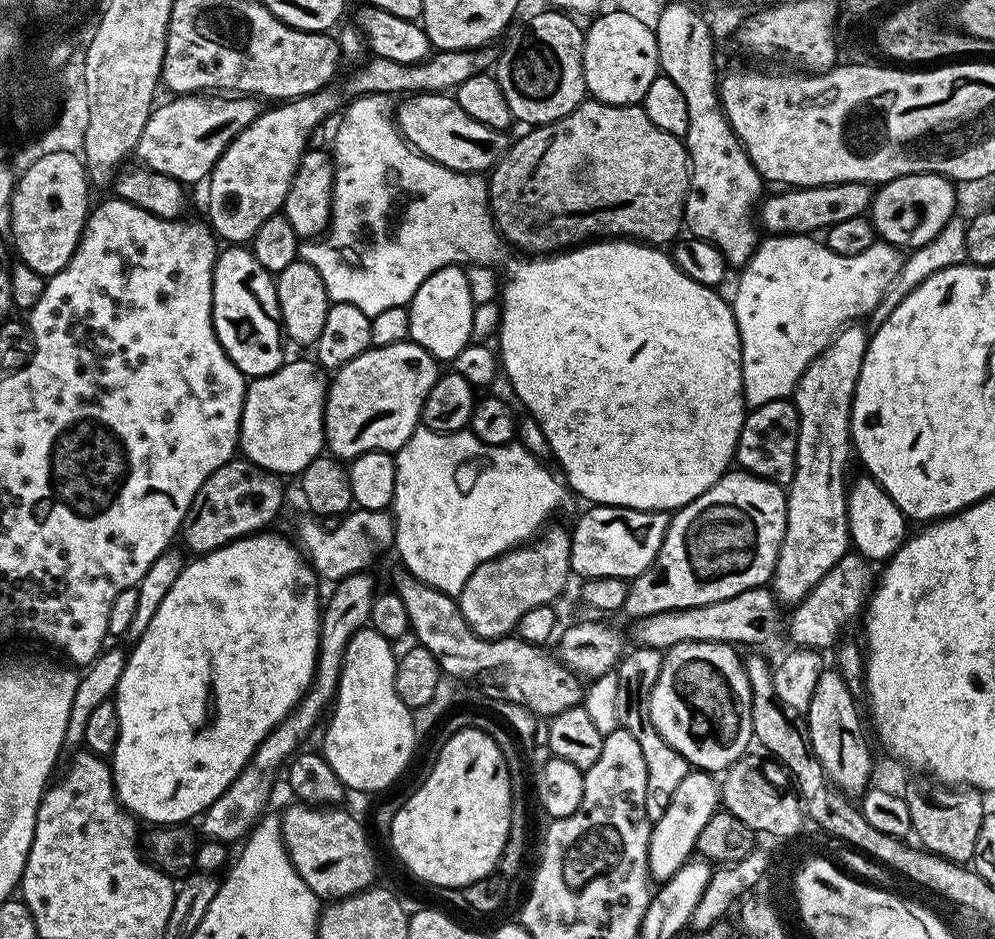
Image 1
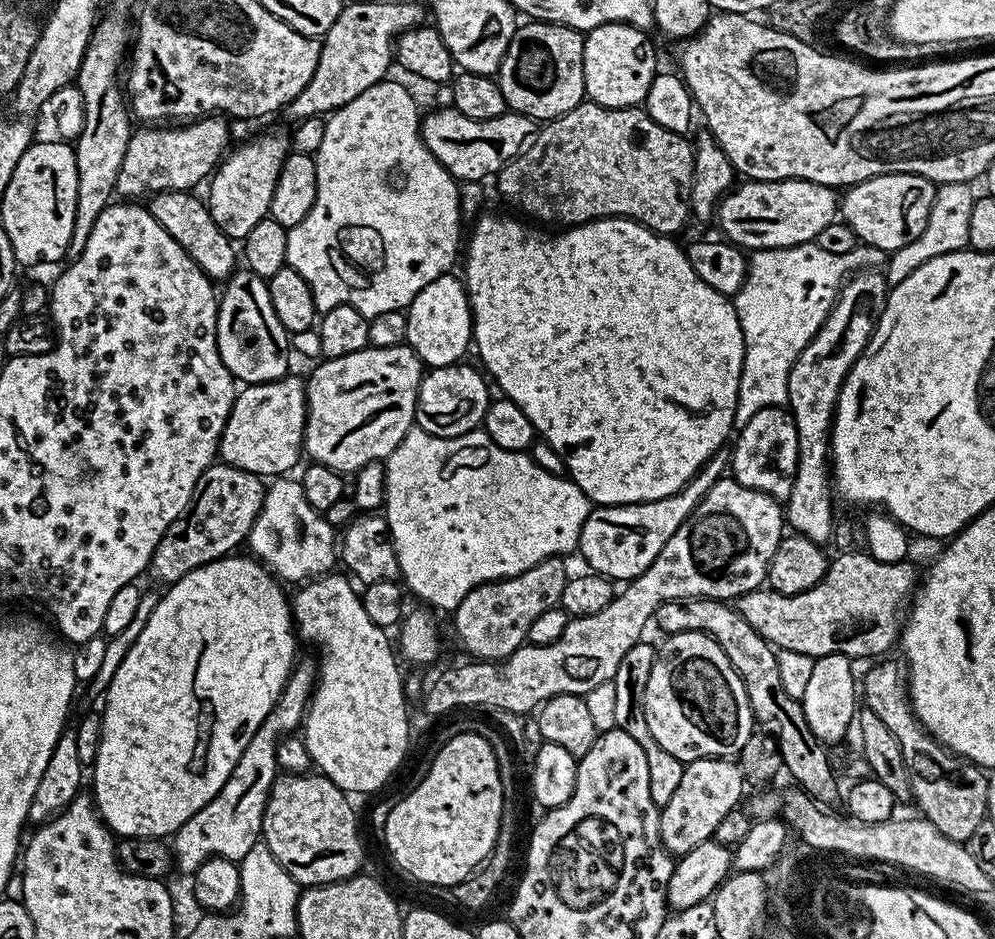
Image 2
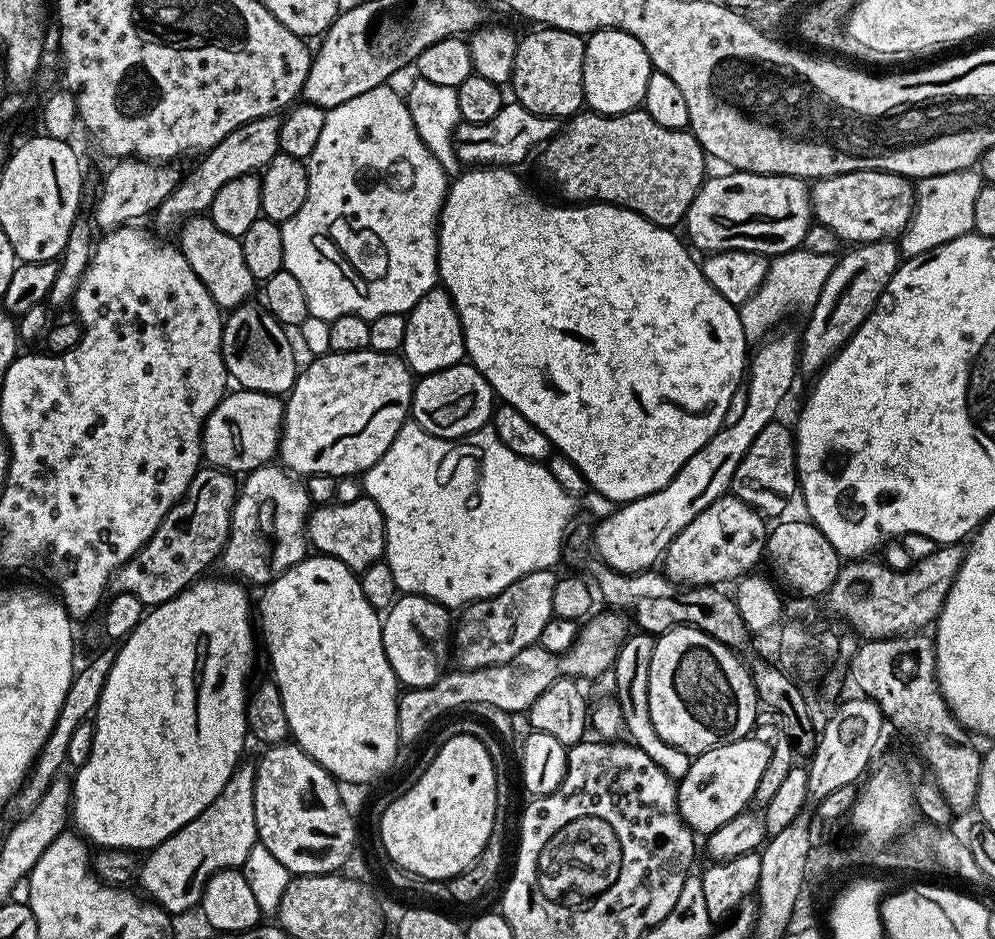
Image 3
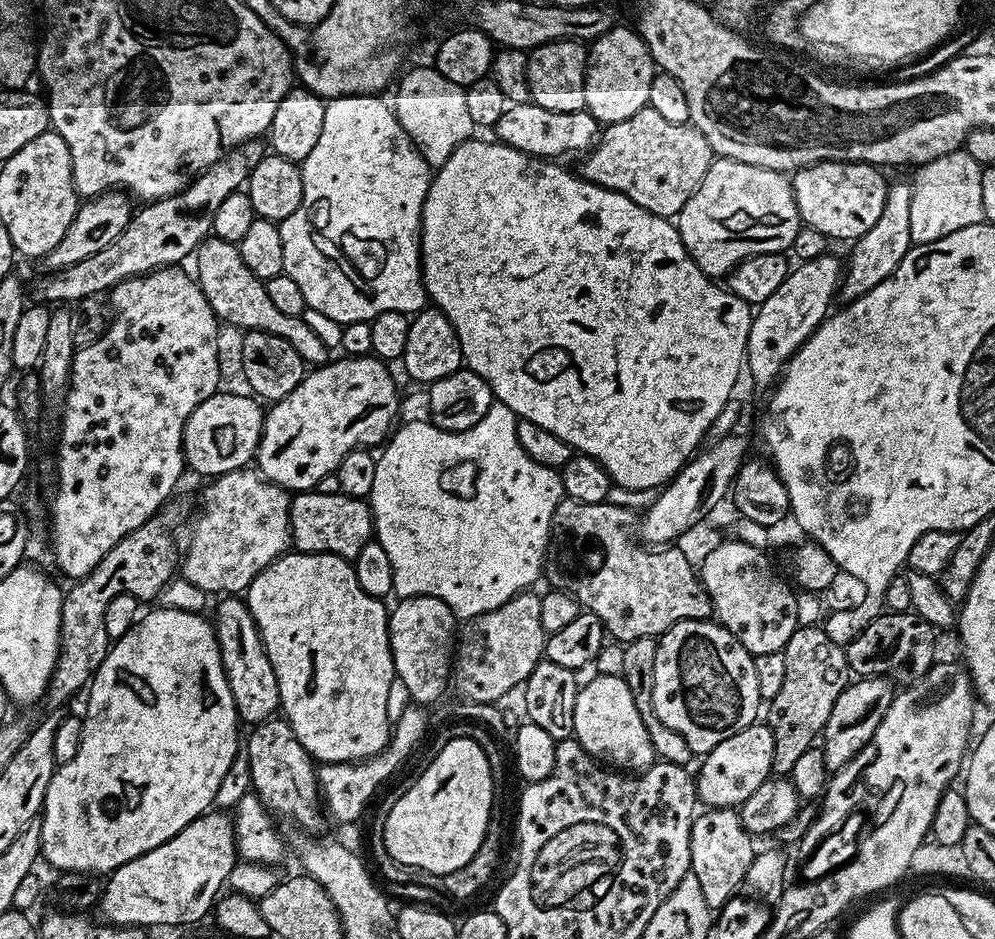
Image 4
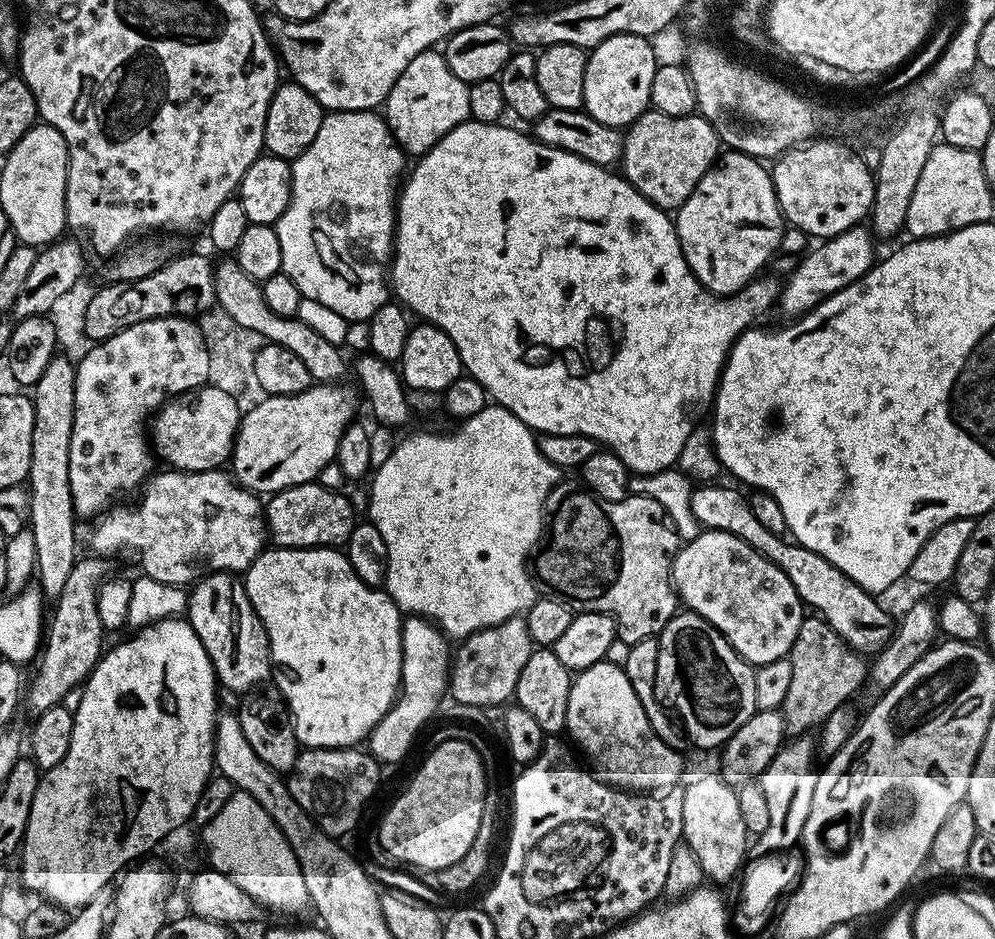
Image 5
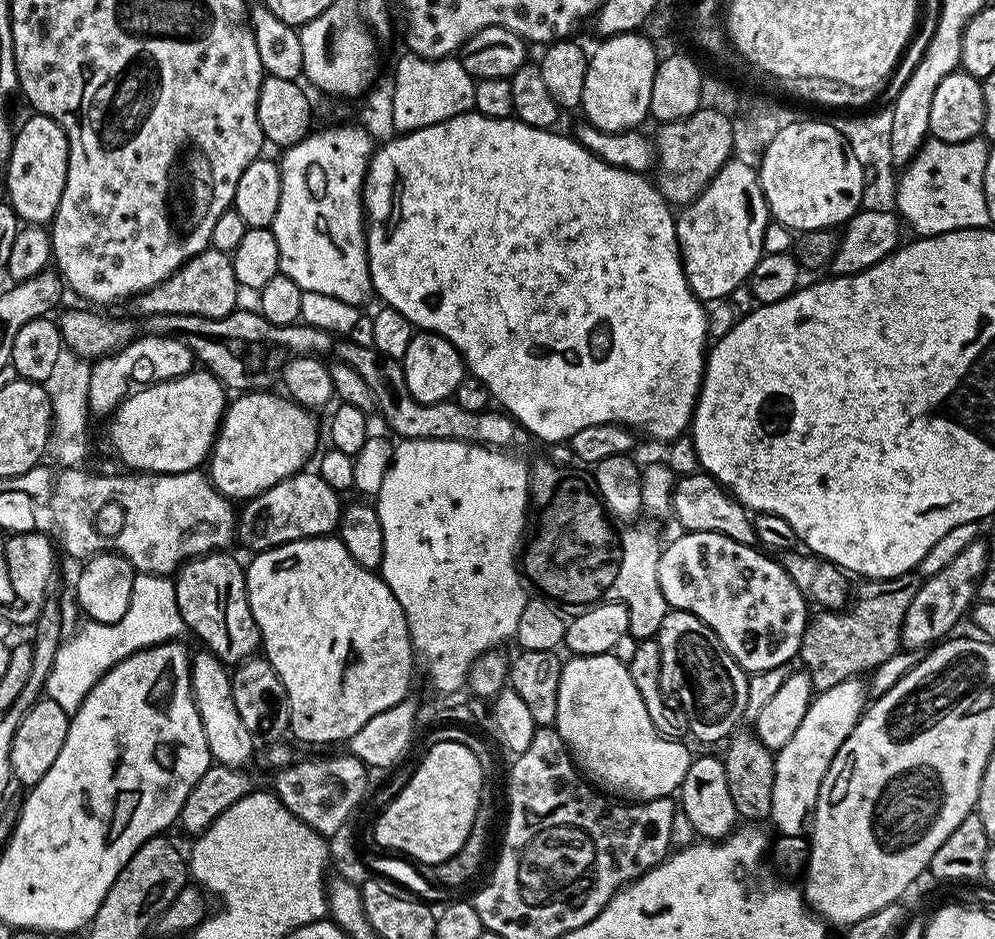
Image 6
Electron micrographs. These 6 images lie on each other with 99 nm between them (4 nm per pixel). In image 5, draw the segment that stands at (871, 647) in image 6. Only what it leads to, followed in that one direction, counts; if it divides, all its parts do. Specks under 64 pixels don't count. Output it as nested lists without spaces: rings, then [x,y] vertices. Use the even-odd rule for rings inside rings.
[[[805,617],[788,657],[792,664],[792,680],[780,711],[784,716],[785,731],[792,736],[804,736],[812,728],[821,727],[834,710],[845,705],[848,698],[865,685],[868,678],[865,659],[853,652],[823,617]]]

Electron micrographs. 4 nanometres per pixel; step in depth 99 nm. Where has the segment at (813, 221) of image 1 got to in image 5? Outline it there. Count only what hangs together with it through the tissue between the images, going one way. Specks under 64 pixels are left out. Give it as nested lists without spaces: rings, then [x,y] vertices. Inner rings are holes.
[[[725,151],[717,159],[712,171],[706,173],[698,186],[694,186],[690,198],[686,198],[681,208],[675,209],[674,223],[682,254],[700,285],[715,296],[724,296],[726,290],[743,290],[757,279],[759,272],[756,271],[777,255],[786,221],[780,213],[780,203],[772,185],[772,173],[760,164],[763,163],[757,157],[747,156],[745,152]]]

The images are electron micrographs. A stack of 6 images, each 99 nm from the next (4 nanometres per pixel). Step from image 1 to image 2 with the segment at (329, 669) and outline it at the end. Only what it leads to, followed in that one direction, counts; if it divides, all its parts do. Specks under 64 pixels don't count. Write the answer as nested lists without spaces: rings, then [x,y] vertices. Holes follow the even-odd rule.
[[[299,674],[289,679],[284,689],[280,691],[276,705],[270,710],[270,714],[266,714],[262,726],[258,726],[246,750],[242,750],[242,758],[238,758],[226,786],[222,786],[222,790],[209,804],[202,806],[198,814],[194,814],[176,831],[174,860],[179,867],[181,864],[188,874],[195,873],[199,864],[206,862],[212,856],[221,856],[239,862],[258,843],[264,807],[267,806],[268,798],[272,794],[272,786],[278,779],[276,759],[280,741],[293,735],[303,725],[313,691],[314,684],[311,679],[308,681]]]

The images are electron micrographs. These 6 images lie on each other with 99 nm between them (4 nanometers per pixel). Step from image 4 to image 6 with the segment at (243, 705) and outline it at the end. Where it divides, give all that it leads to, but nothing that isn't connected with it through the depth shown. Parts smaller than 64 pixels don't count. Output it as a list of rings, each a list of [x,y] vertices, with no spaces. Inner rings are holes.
[[[221,550],[185,561],[174,576],[175,596],[181,623],[205,643],[205,649],[214,653],[226,666],[235,666],[259,648],[260,631],[249,606],[247,573],[232,556]]]

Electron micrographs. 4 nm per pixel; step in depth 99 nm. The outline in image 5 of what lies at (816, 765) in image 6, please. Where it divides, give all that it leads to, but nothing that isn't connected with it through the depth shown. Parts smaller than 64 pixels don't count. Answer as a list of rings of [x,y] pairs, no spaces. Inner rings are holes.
[[[799,737],[787,743],[771,760],[767,770],[758,778],[760,788],[766,796],[770,809],[772,828],[778,833],[799,839],[803,835],[806,820],[813,805],[814,790],[817,788],[817,769],[814,770],[812,744],[807,737]]]

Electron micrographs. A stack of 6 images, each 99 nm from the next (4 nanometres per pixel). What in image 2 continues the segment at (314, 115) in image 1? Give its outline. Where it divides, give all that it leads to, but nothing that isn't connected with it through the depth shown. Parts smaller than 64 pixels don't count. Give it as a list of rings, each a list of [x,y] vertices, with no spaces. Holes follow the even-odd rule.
[[[268,132],[265,136],[254,137],[237,152],[229,151],[212,173],[207,185],[206,203],[214,222],[218,222],[229,240],[243,241],[250,230],[254,230],[254,226],[268,216],[270,198],[274,198],[274,186],[278,186],[278,174],[289,151],[290,140],[285,133],[283,136],[280,132]]]

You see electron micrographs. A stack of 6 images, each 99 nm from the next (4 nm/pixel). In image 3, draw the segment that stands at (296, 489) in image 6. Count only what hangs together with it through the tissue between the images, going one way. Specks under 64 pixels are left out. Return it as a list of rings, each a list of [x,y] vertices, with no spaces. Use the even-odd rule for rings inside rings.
[[[361,494],[354,502],[313,507],[308,514],[306,535],[309,545],[317,553],[338,558],[338,562],[357,574],[385,559],[384,515],[370,496]]]

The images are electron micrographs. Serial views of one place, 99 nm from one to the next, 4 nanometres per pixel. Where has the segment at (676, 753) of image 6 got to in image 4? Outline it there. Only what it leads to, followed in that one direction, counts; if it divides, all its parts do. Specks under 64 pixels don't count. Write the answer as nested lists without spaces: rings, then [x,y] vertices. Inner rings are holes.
[[[620,674],[596,676],[588,685],[580,688],[574,702],[574,739],[592,755],[593,760],[603,762],[616,770],[643,770],[657,759],[654,746],[650,742],[650,734],[646,734],[646,726],[642,726],[642,718],[638,718],[638,706],[634,706],[630,686],[626,686],[624,677]]]

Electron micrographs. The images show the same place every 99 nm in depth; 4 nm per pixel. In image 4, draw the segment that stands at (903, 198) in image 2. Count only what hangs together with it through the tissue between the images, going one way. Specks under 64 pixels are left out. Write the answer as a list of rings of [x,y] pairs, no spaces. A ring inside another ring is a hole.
[[[827,160],[791,173],[792,193],[801,221],[807,227],[822,230],[829,241],[855,242],[870,230],[870,226],[874,226],[874,222],[878,222],[878,214],[882,214],[889,181],[884,180],[880,172],[883,171],[875,164]]]

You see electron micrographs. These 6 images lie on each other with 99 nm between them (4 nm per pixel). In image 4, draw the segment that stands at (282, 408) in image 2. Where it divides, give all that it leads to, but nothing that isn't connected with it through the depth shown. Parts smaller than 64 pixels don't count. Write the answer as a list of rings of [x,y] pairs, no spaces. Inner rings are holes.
[[[221,390],[206,398],[206,402],[199,404],[194,414],[190,414],[184,427],[184,462],[191,471],[193,468],[203,478],[215,478],[247,468],[255,461],[266,412],[255,404],[257,401],[251,395],[248,396]]]

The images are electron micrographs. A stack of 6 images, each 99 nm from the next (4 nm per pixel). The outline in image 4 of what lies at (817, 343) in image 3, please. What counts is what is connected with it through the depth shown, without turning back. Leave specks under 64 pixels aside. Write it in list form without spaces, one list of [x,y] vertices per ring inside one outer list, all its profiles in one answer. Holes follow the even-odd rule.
[[[889,183],[886,202],[882,206],[882,214],[878,214],[878,222],[874,222],[874,226],[870,226],[870,230],[866,230],[866,234],[859,236],[851,245],[852,253],[849,254],[848,260],[846,256],[846,267],[842,272],[838,293],[841,301],[851,302],[857,300],[862,294],[874,290],[874,286],[878,286],[878,282],[890,278],[894,274],[898,262],[902,262],[902,258],[906,258],[906,254],[913,246],[910,238],[911,197],[911,183]]]

